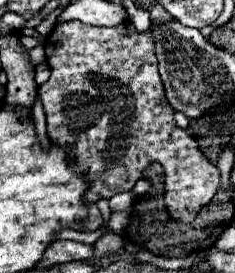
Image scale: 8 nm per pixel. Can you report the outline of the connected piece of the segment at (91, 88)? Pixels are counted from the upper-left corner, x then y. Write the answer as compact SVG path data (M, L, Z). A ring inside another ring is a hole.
M69 21L69 23L61 23L57 25L45 39L45 53L47 53L47 65L51 67L51 77L47 79L47 83L39 85L39 97L41 97L41 103L43 103L43 109L45 109L45 115L47 115L47 135L51 139L51 143L55 143L57 147L61 147L65 153L67 153L67 161L69 161L69 167L73 169L79 169L81 175L87 175L87 179L95 179L95 193L91 195L91 191L85 193L85 205L93 205L95 201L99 201L101 197L103 199L109 199L113 197L115 193L121 193L121 191L131 191L135 181L141 177L141 171L145 171L153 161L159 161L165 169L166 184L164 191L164 200L166 209L169 209L171 217L173 219L179 219L181 223L191 223L197 215L197 211L207 205L213 195L217 193L219 189L219 169L205 157L205 153L201 151L201 147L197 145L195 137L189 137L189 133L185 129L179 129L175 125L175 119L173 119L173 107L169 107L167 99L165 99L165 91L163 91L163 83L161 83L161 77L157 73L157 57L155 57L155 51L153 51L153 39L149 35L149 31L145 33L137 33L135 27L131 23L121 23L113 29L103 29L103 27L93 27L93 25L85 25L85 23L79 23L79 21Z

